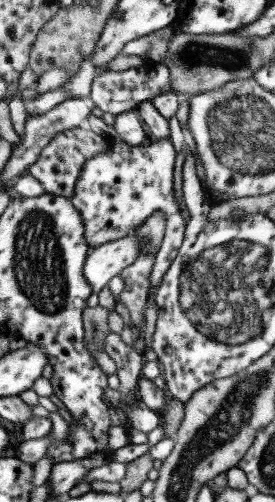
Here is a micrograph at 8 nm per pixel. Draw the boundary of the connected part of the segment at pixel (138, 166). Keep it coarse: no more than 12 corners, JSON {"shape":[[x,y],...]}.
{"shape":[[170,138],[109,141],[69,199],[89,248],[130,235],[154,212],[166,230],[156,293],[186,223]]}

